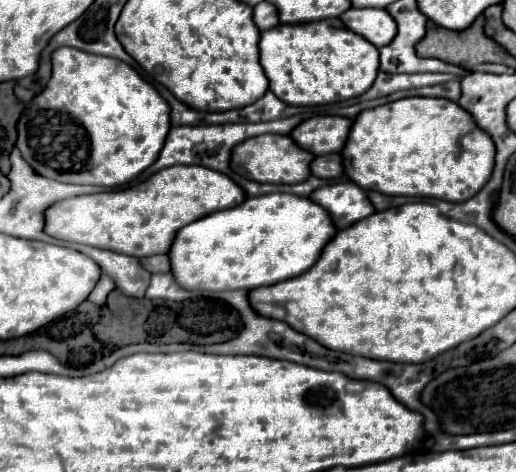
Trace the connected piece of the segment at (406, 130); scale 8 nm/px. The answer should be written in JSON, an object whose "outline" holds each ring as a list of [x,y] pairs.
{"outline":[[[409,97],[393,101],[391,105],[381,105],[367,109],[353,121],[349,139],[341,151],[345,163],[345,175],[361,185],[363,189],[373,189],[385,195],[405,195],[405,197],[433,197],[451,203],[463,203],[477,195],[483,185],[491,179],[495,167],[495,145],[489,133],[477,129],[477,123],[465,109],[449,99],[435,97]]]}

